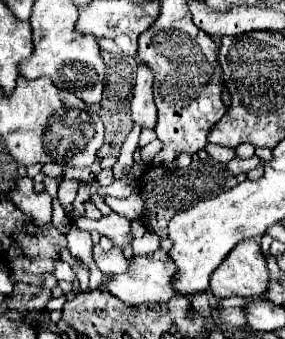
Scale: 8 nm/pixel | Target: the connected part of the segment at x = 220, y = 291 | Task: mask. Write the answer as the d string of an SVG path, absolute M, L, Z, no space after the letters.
M242 240L210 276L210 290L216 298L260 296L266 284L266 260L256 240Z

